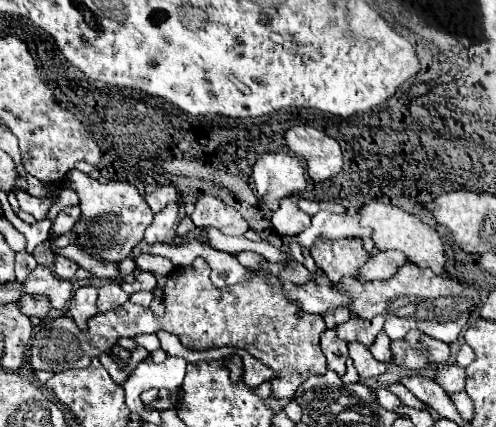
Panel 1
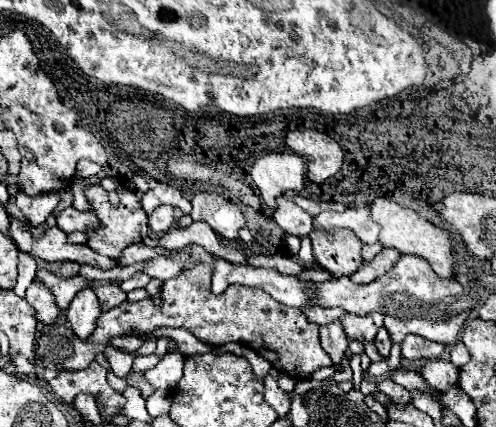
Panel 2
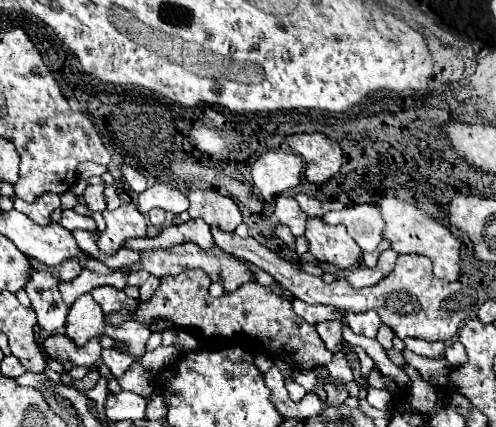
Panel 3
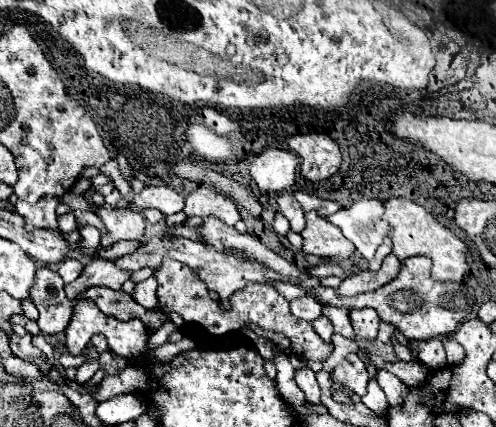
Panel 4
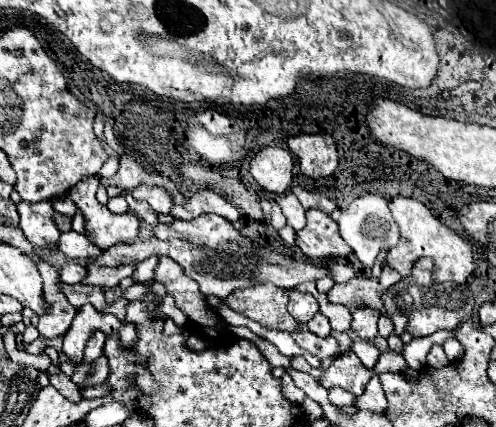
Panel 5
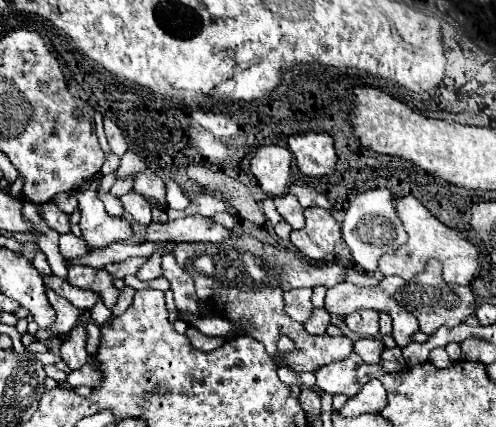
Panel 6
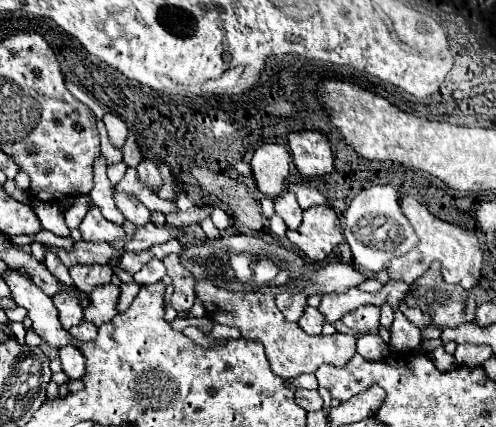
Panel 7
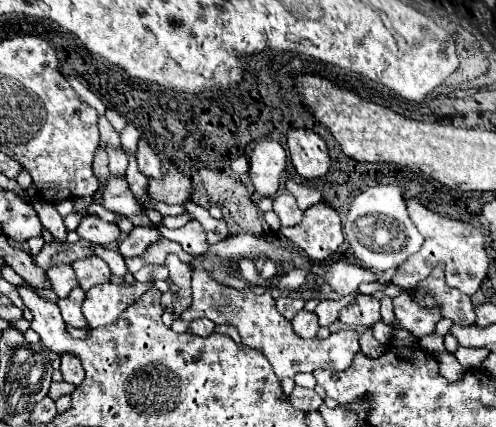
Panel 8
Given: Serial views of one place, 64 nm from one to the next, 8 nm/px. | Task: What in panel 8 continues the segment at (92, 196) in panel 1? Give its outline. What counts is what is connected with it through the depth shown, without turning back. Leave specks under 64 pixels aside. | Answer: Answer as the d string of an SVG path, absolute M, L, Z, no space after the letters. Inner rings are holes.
M84 216L80 226L76 228L76 232L80 234L82 240L86 242L92 242L92 244L110 244L110 242L116 242L120 238L120 228L112 222L104 222L100 220L98 216Z

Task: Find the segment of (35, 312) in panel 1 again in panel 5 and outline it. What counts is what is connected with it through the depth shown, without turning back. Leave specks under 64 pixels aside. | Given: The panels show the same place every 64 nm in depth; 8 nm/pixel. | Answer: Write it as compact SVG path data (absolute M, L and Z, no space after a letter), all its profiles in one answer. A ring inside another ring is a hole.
M40 260L38 272L44 280L42 296L44 296L44 304L48 304L48 312L44 312L44 316L40 316L37 329L40 330L40 336L44 336L44 338L56 338L70 328L72 318L76 316L76 308L72 304L68 304L68 298L62 294L60 276L58 276L56 268L52 268L50 264Z

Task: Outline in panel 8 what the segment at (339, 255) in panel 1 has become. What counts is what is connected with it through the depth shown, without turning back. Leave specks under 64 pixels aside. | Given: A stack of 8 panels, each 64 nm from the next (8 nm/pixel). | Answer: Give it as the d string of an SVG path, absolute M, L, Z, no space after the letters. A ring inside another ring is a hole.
M326 202L308 208L300 224L294 228L282 228L280 234L302 248L312 260L328 258L344 242L340 216Z

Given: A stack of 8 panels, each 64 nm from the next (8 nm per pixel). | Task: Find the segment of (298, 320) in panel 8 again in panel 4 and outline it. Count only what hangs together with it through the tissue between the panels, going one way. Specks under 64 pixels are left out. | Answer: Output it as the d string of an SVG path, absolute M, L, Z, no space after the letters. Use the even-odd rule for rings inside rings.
M320 316L320 318L316 318L314 322L312 322L312 326L314 326L314 330L320 334L320 338L324 340L324 342L328 342L328 344L332 344L332 334L334 334L334 324L326 318L326 316Z

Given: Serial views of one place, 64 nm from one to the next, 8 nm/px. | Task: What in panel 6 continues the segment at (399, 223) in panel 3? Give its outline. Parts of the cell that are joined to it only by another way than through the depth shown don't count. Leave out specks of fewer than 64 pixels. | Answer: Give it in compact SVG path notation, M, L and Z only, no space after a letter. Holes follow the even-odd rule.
M404 196L396 200L396 214L400 216L404 230L408 232L408 242L404 244L404 248L398 248L392 254L384 254L380 258L380 270L384 274L396 274L402 276L404 280L410 280L414 274L418 274L426 260L436 258L442 264L442 278L448 284L470 284L470 280L476 276L480 262L478 262L478 250L472 242L468 242L466 238L460 236L458 230L452 230L448 226L444 226L438 218L434 218L414 196Z

